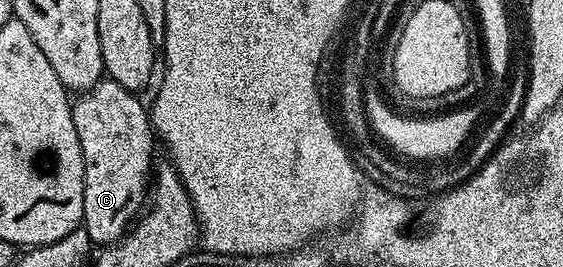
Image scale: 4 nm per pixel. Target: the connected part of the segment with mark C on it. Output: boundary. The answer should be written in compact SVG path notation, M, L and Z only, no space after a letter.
M103 79L81 94L72 105L72 123L76 123L76 136L80 138L80 151L84 159L84 211L81 228L88 231L91 242L98 247L113 245L126 234L127 229L143 212L152 189L156 134L147 106L142 106L138 97L141 96L137 92L120 87L120 83Z

